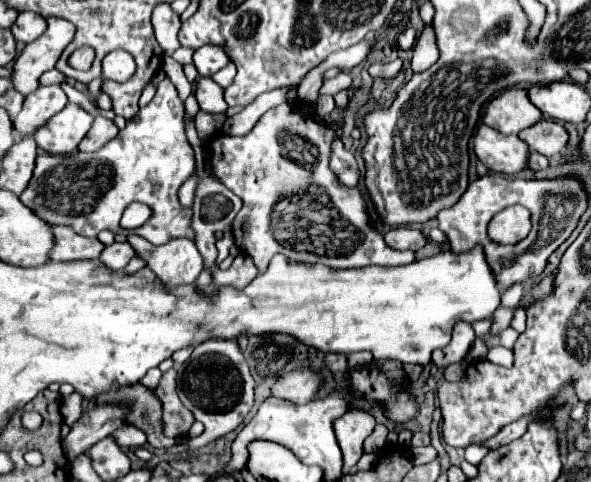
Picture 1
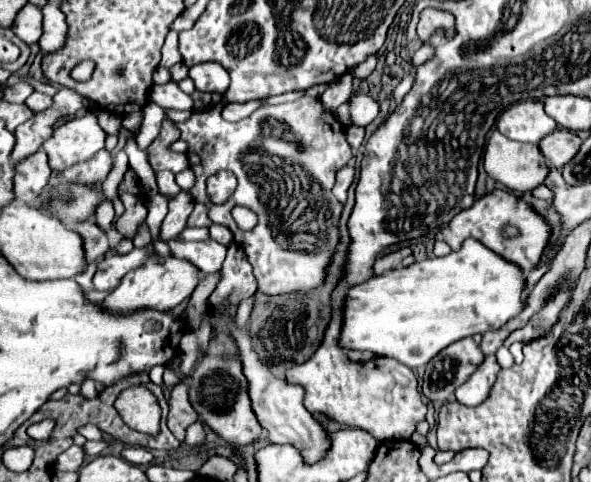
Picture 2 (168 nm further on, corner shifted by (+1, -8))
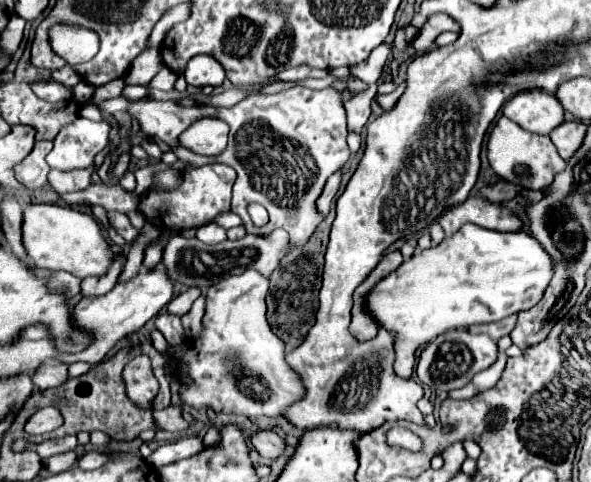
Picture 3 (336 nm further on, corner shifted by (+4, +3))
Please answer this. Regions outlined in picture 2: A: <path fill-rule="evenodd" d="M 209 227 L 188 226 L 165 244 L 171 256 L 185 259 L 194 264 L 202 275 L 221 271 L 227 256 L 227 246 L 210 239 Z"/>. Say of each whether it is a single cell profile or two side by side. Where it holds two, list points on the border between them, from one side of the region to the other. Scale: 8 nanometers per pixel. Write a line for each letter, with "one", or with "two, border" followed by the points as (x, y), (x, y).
A: two, border (177, 237), (189, 241), (209, 239)

